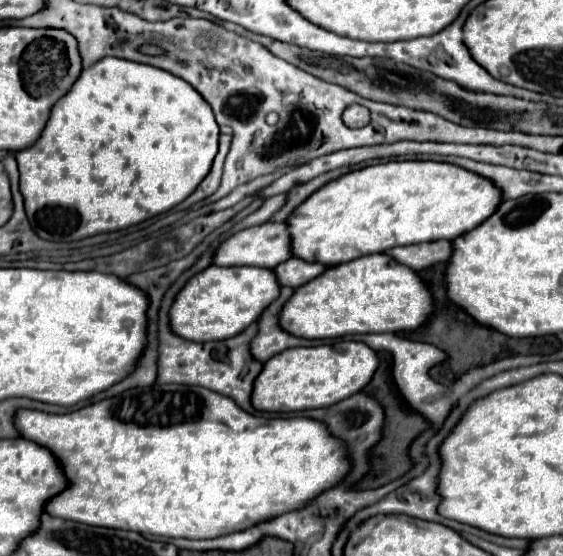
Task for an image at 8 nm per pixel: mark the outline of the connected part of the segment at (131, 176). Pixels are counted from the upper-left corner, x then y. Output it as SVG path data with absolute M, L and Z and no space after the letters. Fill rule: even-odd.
M102 58L82 70L72 90L62 96L38 142L16 152L20 192L32 230L46 240L70 242L102 232L124 230L168 212L190 196L210 172L218 152L218 124L206 100L182 78L130 60Z

